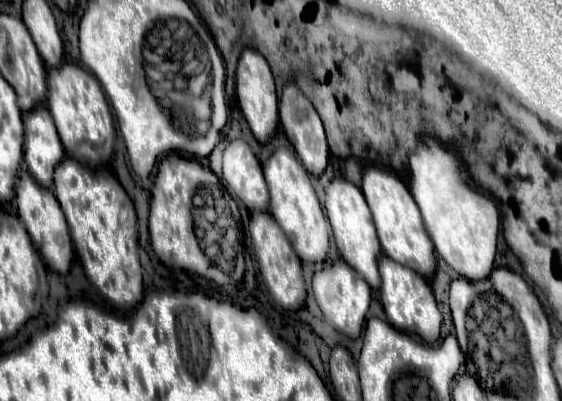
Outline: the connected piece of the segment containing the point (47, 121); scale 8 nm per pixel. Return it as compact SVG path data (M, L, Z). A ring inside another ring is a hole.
M46 104L24 114L24 158L30 174L44 188L52 188L54 168L64 158L64 146Z

